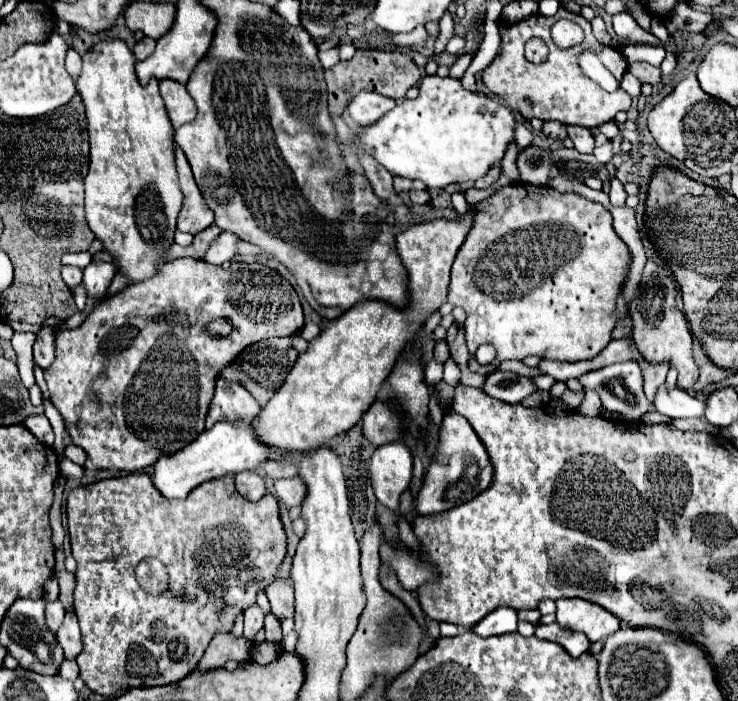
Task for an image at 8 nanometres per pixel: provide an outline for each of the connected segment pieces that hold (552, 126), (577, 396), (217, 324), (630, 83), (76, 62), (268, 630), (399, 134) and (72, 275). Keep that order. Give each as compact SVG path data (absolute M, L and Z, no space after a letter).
M558 121L546 122L546 127L543 127L543 132L546 136L563 141L568 137L566 125L559 123Z
M569 389L559 397L559 401L561 401L565 407L573 409L573 411L579 407L581 399L583 399L583 393L573 393L573 391L569 391Z
M215 319L211 323L207 323L207 333L213 335L213 337L227 337L231 333L231 323L227 319Z
M629 71L623 75L621 87L623 87L629 95L633 95L633 97L639 97L639 93L641 93L641 83L639 83L639 81L629 73Z
M67 49L65 67L69 71L69 75L73 75L73 79L79 76L79 69L81 69L81 57L75 49Z
M270 611L265 615L264 630L267 642L280 642L282 640L281 624Z
M427 75L421 81L421 95L415 101L399 101L397 107L385 113L385 117L381 117L377 123L353 129L351 145L339 143L339 147L343 151L343 159L349 171L363 173L359 165L359 153L365 153L373 157L377 163L381 163L393 177L419 179L429 189L435 189L435 187L443 189L449 183L475 181L483 177L491 165L499 163L503 159L507 143L513 141L513 125L515 125L515 117L511 109L501 101L495 101L483 93L467 91L459 79Z
M63 267L63 281L73 289L75 285L79 285L83 279L83 271L79 267Z

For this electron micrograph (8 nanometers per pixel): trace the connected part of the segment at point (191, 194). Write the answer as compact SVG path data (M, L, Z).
M175 147L175 161L177 161L177 173L179 173L179 187L183 193L183 207L177 217L177 229L197 235L199 231L213 225L213 211L205 205L203 195L195 185L189 163L181 153L181 147Z

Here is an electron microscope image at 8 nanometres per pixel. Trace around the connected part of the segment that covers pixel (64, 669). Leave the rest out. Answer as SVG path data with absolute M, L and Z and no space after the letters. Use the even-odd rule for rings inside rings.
M64 659L59 670L59 675L70 681L76 680L79 677L79 667L76 660Z

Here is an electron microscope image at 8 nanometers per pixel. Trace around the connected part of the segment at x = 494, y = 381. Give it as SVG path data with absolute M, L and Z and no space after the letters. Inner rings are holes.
M493 373L491 377L487 377L483 391L493 397L493 399L501 399L505 403L519 403L523 401L529 393L535 391L535 385L527 379L527 377L519 377L515 373Z

